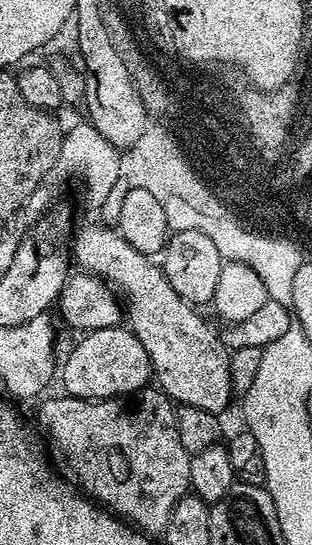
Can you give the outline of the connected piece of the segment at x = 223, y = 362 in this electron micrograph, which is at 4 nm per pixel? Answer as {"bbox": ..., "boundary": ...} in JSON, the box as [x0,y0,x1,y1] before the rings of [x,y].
{"bbox":[73,223,232,414],"boundary":[[[106,223],[97,224],[86,225],[78,234],[77,232],[73,234],[73,260],[79,270],[101,277],[111,289],[120,294],[121,300],[125,302],[124,317],[128,322],[128,328],[136,335],[136,339],[140,339],[140,343],[144,343],[144,351],[148,351],[152,377],[157,388],[179,406],[191,405],[209,413],[225,414],[224,411],[229,407],[230,399],[232,399],[229,377],[231,354],[220,333],[218,337],[217,331],[198,314],[201,312],[189,301],[176,295],[176,291],[172,291],[172,283],[168,283],[168,279],[162,273],[161,264],[157,260],[151,259],[136,247],[132,247],[128,239],[119,235],[117,228]]]}

